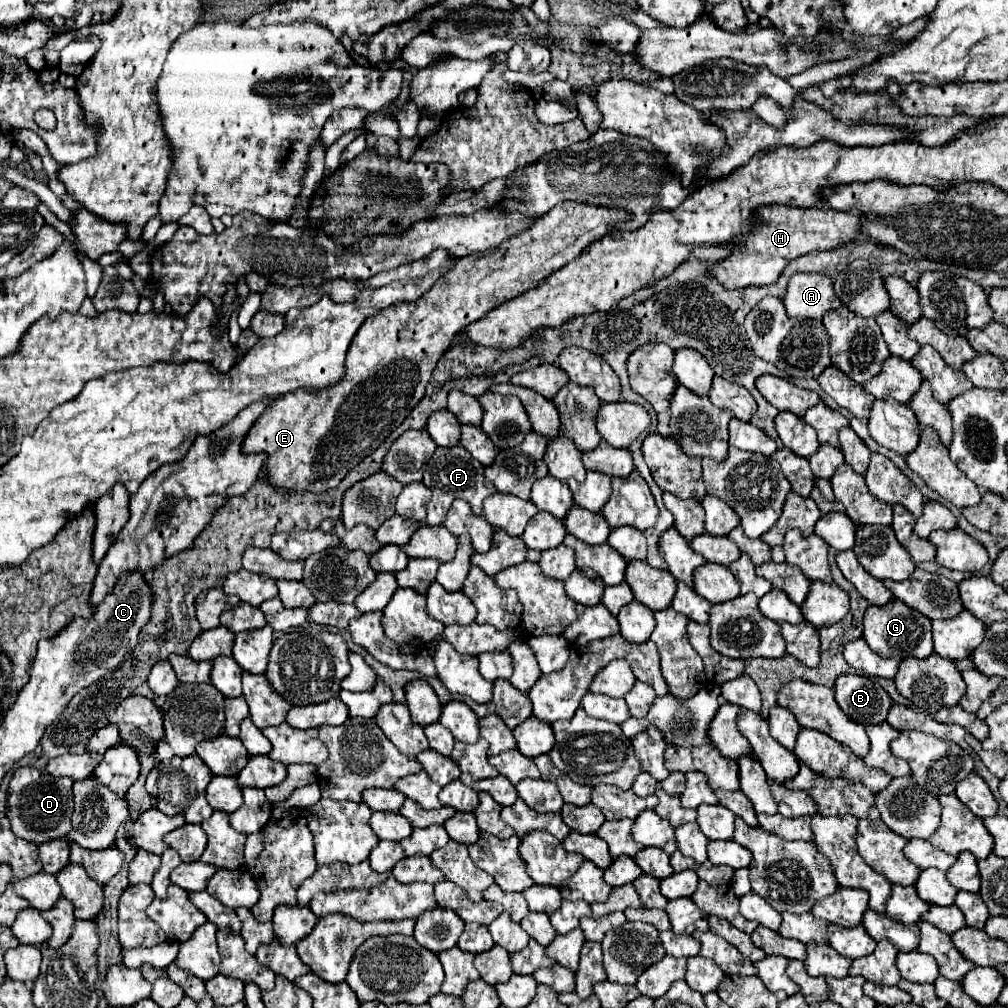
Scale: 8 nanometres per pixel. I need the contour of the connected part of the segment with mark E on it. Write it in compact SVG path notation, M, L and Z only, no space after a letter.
M564 202L564 206L554 206L532 228L520 232L516 238L502 242L502 246L482 254L478 252L458 258L454 268L442 274L434 282L434 286L426 294L422 294L422 298L414 302L394 304L388 310L382 310L380 314L370 316L364 322L362 330L358 330L354 342L350 344L346 356L346 378L342 378L338 386L330 386L326 390L320 390L318 394L306 394L306 390L284 394L274 404L270 404L262 418L258 418L258 422L250 428L242 444L242 450L246 454L268 454L264 470L270 482L280 490L312 490L320 494L324 490L336 488L340 480L358 462L372 454L420 402L436 362L448 350L458 332L486 316L488 310L506 302L506 298L514 298L530 290L550 272L574 260L590 242L610 234L618 222L626 222L630 218L632 214L626 210L612 210L608 206L590 206L580 202Z

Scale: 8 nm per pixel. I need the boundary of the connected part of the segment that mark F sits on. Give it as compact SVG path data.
M454 446L454 448L436 448L434 456L426 462L426 470L424 470L424 484L432 490L432 500L426 506L426 524L430 526L440 526L444 522L444 516L452 504L452 500L462 498L472 506L474 514L482 514L482 502L484 498L492 496L496 492L494 484L484 476L484 466L474 460L464 446Z

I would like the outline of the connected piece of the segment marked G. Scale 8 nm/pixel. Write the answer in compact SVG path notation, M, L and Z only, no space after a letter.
M892 598L884 606L868 606L864 614L864 640L884 658L928 658L932 650L932 624L920 612Z

